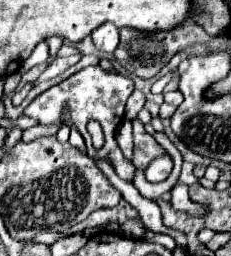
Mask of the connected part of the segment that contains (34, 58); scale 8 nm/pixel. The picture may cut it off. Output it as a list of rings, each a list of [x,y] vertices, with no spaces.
[[[40,41],[40,43],[36,45],[36,49],[32,51],[32,55],[22,63],[20,73],[26,73],[28,69],[32,69],[32,67],[38,65],[38,63],[46,63],[48,57],[50,57],[50,53],[48,53],[48,43],[46,43],[46,41]]]

